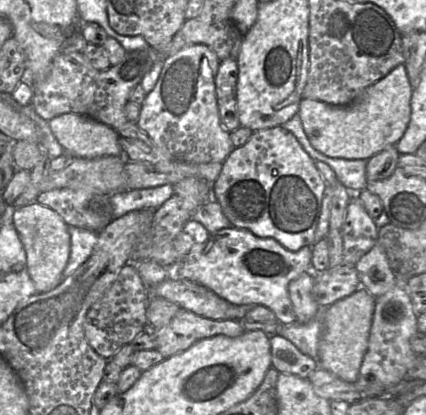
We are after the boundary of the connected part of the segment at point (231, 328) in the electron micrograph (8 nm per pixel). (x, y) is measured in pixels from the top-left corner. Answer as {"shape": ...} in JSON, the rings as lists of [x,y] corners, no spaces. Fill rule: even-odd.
{"shape":[[[180,309],[165,326],[154,329],[156,346],[163,357],[188,349],[195,342],[216,335],[237,337],[246,331],[238,320],[213,320]]]}

